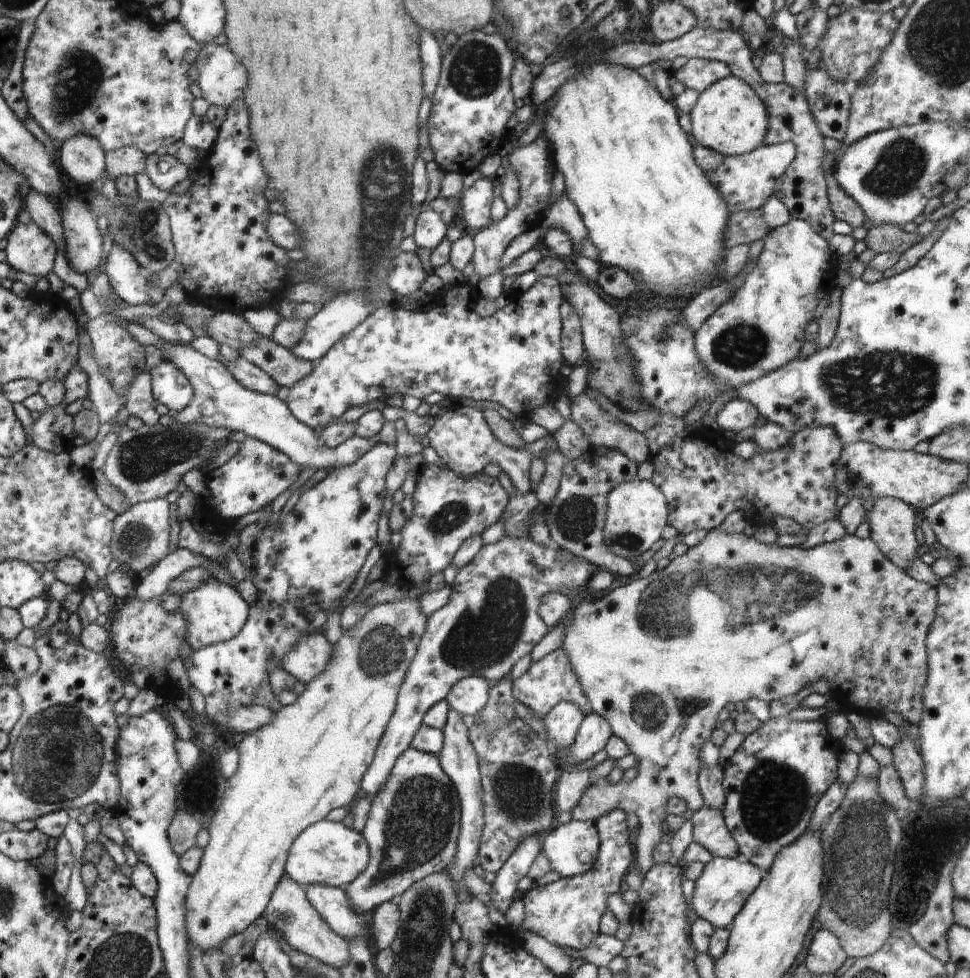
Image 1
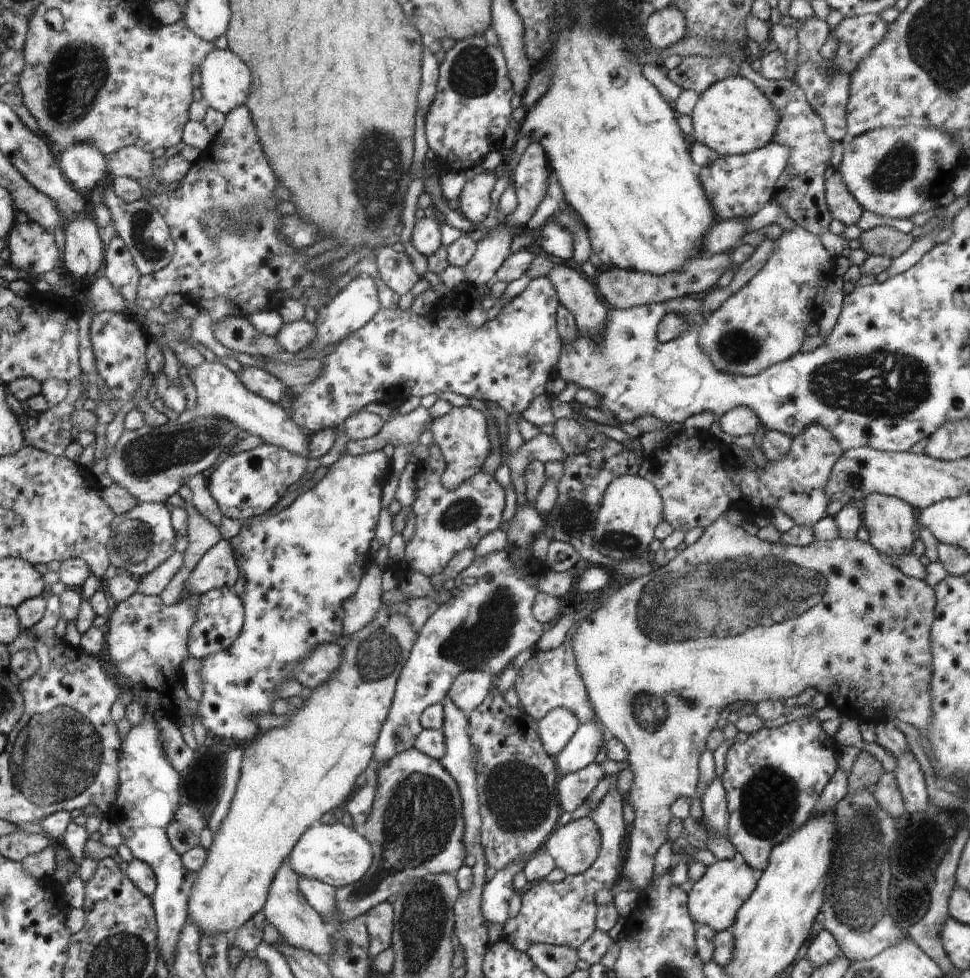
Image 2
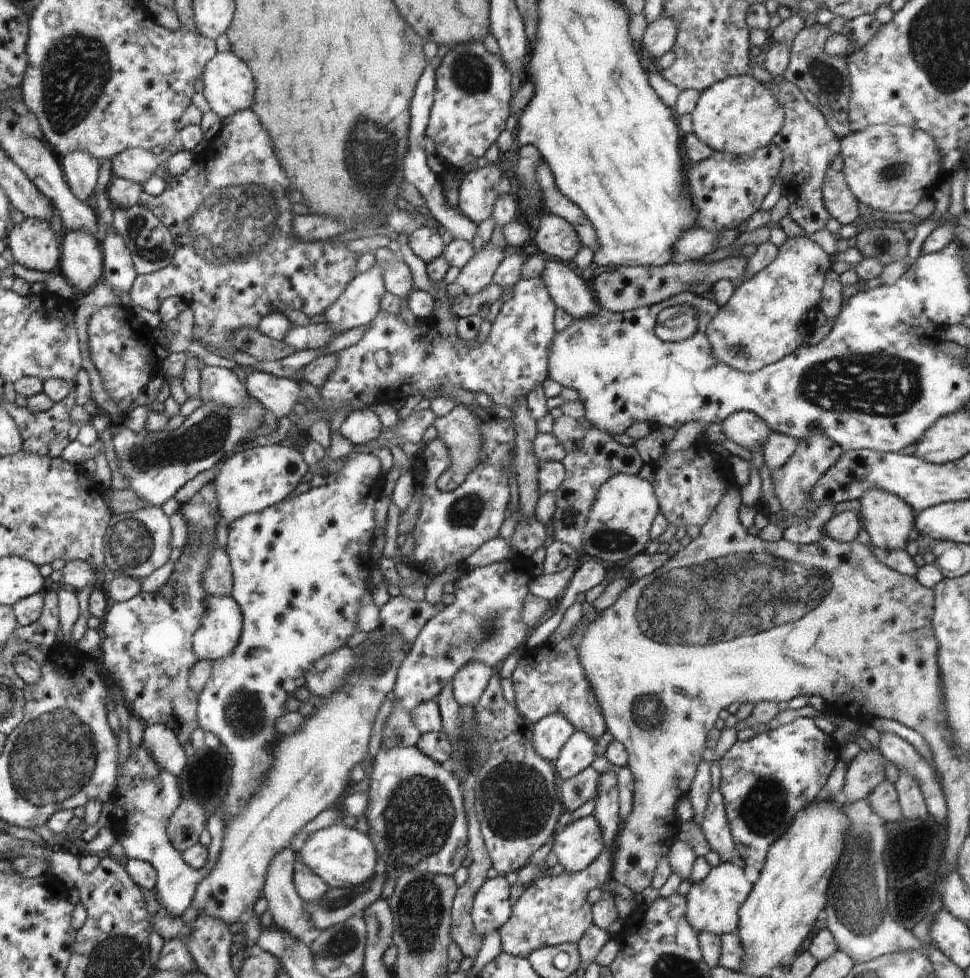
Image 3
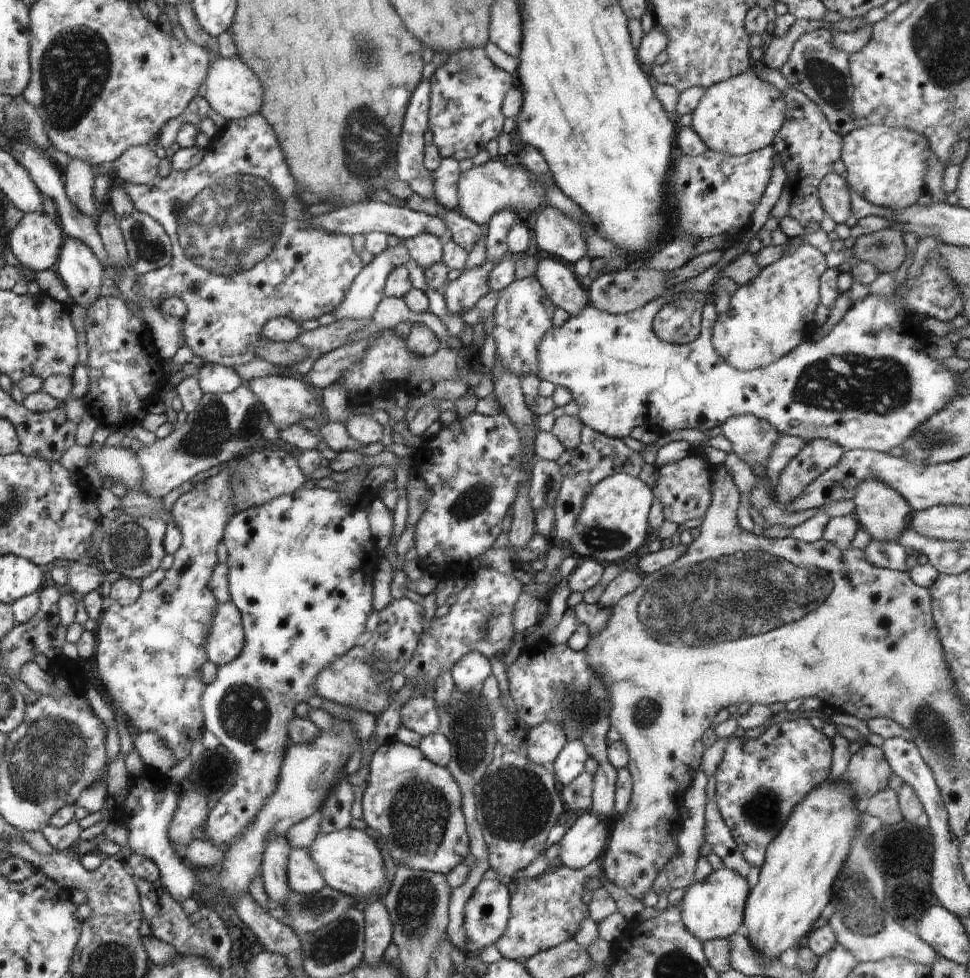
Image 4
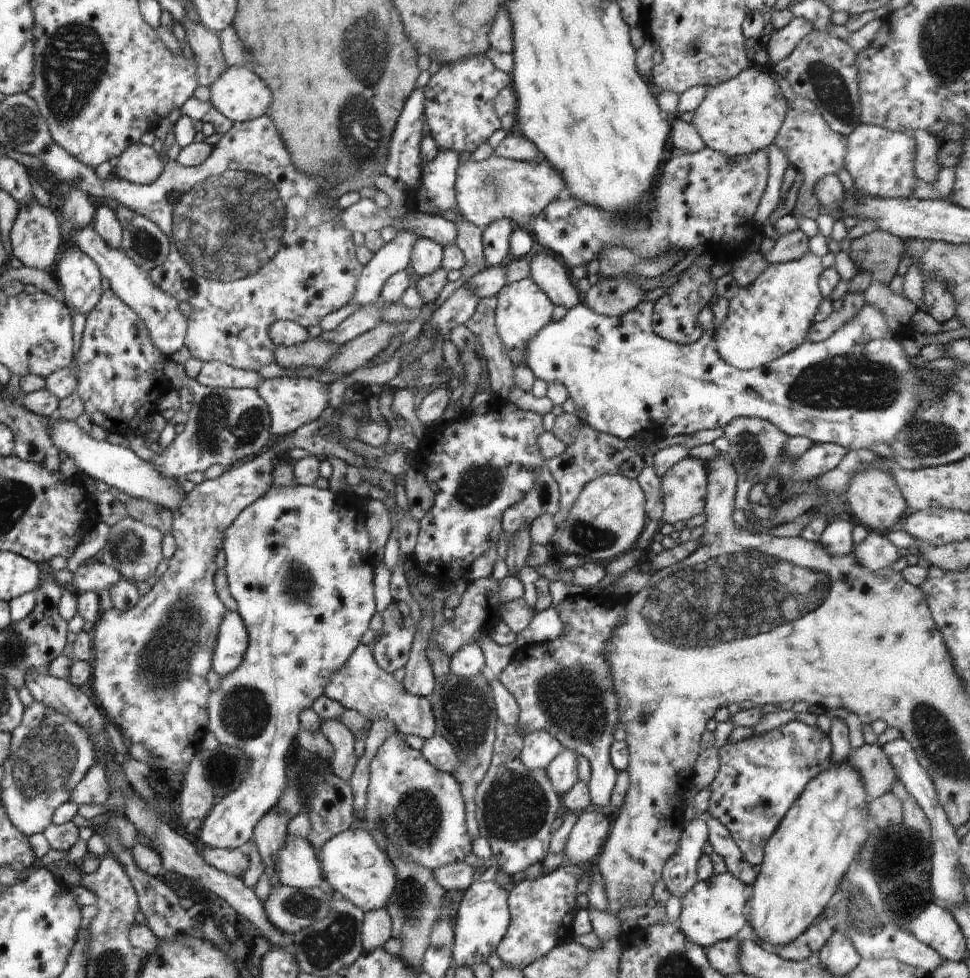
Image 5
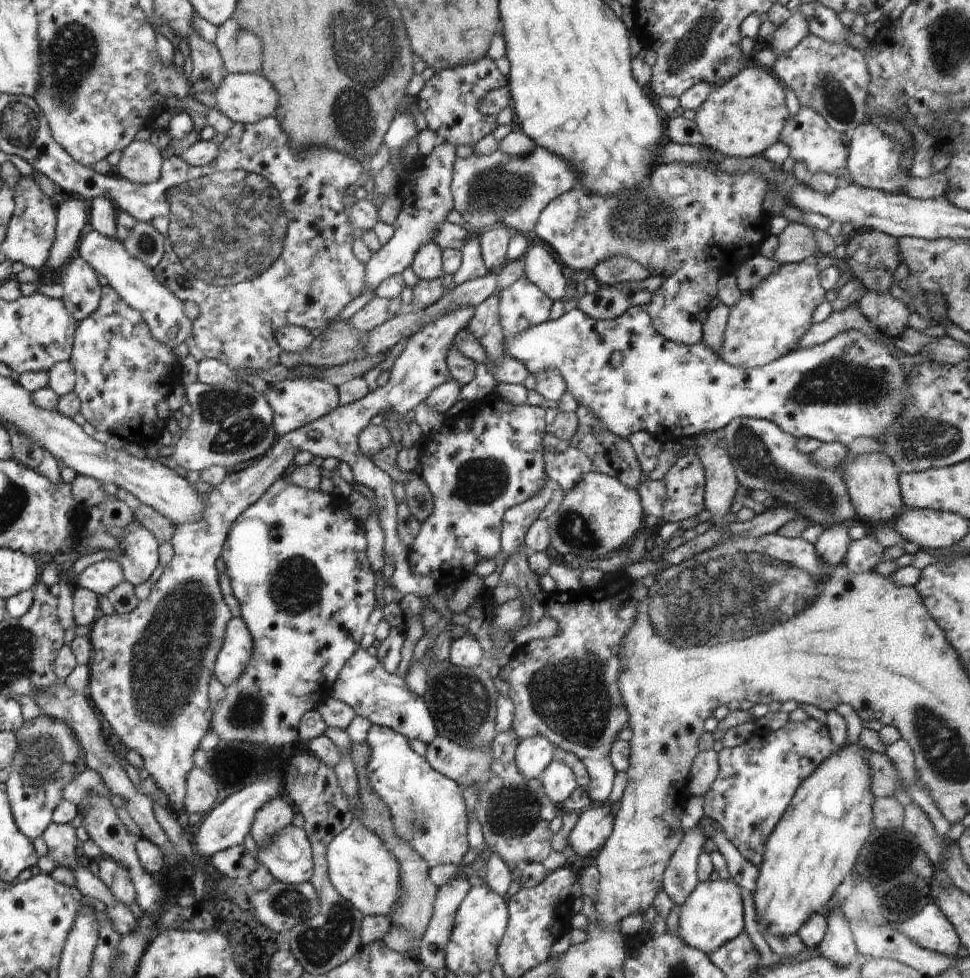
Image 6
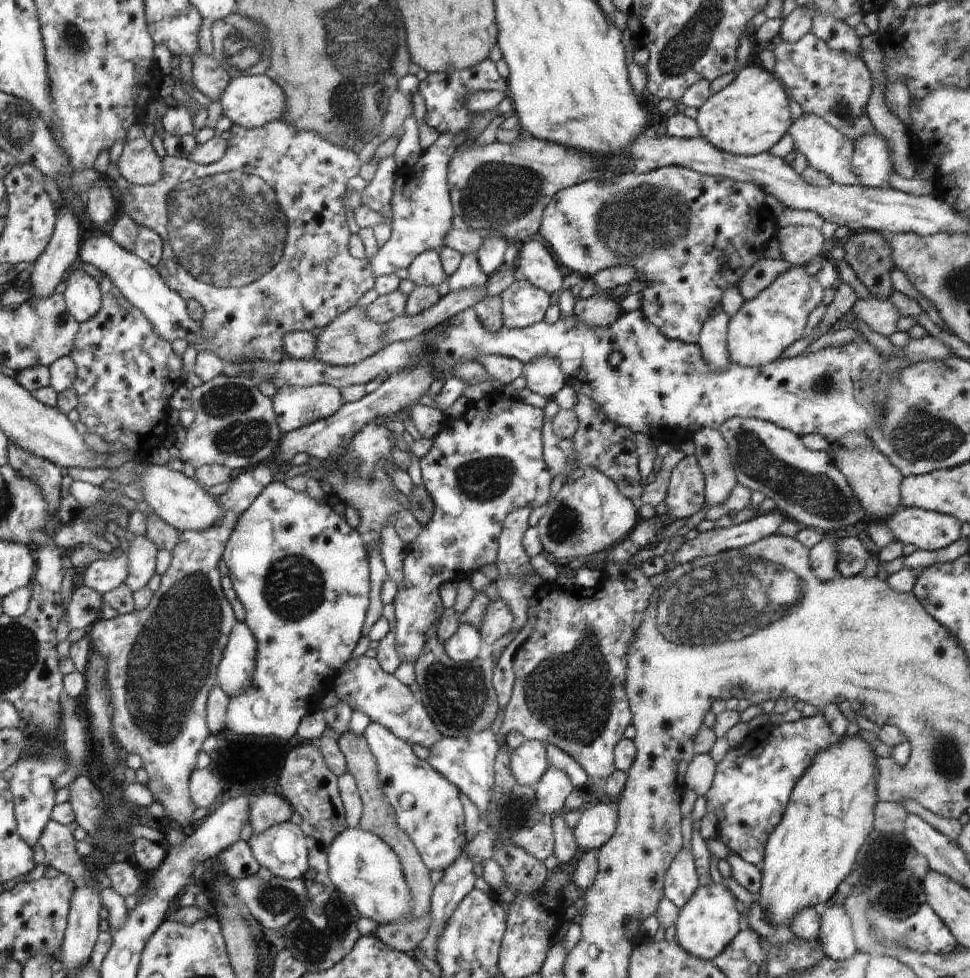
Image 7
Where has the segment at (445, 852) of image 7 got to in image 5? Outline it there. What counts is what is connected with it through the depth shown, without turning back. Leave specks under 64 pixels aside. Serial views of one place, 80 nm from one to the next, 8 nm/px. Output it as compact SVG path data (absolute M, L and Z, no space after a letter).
M398 732L392 733L382 742L370 761L369 785L361 817L372 824L380 821L387 840L396 844L396 849L410 855L432 872L445 864L462 863L472 851L472 838L466 828L465 804L460 783L451 774L434 769L425 760L424 754L407 744Z

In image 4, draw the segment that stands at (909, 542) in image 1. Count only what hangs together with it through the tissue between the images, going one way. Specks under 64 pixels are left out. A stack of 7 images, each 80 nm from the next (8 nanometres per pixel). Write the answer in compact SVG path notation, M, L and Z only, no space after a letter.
M866 479L859 484L852 502L855 504L855 516L860 528L868 532L873 539L896 541L901 532L910 528L912 510L910 505L891 486L880 479Z

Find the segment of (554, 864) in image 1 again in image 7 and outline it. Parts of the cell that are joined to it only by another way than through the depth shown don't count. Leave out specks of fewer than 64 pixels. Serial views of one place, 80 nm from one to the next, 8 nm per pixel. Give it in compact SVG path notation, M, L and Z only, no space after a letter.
M592 799L582 810L575 830L575 841L580 850L599 849L606 844L617 827L617 804Z

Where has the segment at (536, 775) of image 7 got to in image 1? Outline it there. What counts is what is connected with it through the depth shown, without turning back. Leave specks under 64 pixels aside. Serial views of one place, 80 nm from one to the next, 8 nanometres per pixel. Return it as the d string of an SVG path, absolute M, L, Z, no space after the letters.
M566 701L555 704L542 720L547 739L556 749L564 750L574 742L583 718L575 704Z

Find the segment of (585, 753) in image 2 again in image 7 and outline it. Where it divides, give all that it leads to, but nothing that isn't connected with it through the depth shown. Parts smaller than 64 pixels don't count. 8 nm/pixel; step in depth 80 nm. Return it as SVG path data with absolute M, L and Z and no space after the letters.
M551 767L535 786L538 810L542 815L558 815L564 811L565 800L574 788L563 770Z

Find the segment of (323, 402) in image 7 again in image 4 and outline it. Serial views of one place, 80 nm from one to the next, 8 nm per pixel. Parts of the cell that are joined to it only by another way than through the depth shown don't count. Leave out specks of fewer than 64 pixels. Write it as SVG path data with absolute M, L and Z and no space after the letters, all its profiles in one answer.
M282 375L255 377L248 388L268 409L276 430L313 419L318 412L316 392L320 389L306 380Z

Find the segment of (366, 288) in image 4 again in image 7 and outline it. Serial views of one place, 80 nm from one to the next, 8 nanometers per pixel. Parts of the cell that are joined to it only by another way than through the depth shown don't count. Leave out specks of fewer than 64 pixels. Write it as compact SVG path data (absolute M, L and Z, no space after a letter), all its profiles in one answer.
M443 132L438 139L420 155L418 162L396 175L392 185L391 235L388 242L370 259L375 278L394 275L424 251L440 251L446 244L452 229L452 197L448 185L449 162L457 149L466 142L468 134Z

